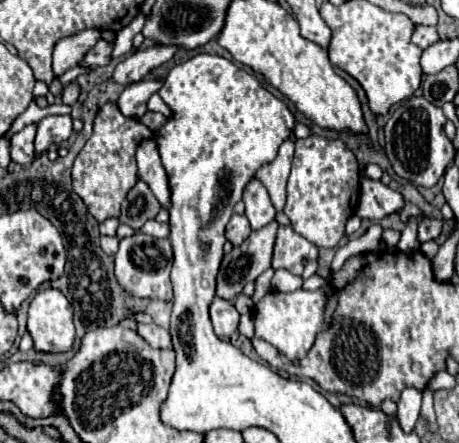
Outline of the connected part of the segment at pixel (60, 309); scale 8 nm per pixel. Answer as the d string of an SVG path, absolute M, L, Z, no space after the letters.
M46 288L34 296L28 310L28 332L40 352L66 352L72 348L72 306L60 290Z

